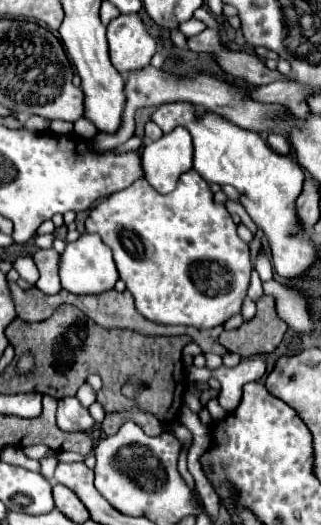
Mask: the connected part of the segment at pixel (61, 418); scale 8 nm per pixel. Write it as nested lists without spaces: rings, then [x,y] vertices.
[[[74,397],[62,399],[58,403],[58,411],[56,411],[56,423],[62,431],[80,431],[86,433],[92,429],[94,419],[90,417],[88,409],[84,409]]]

